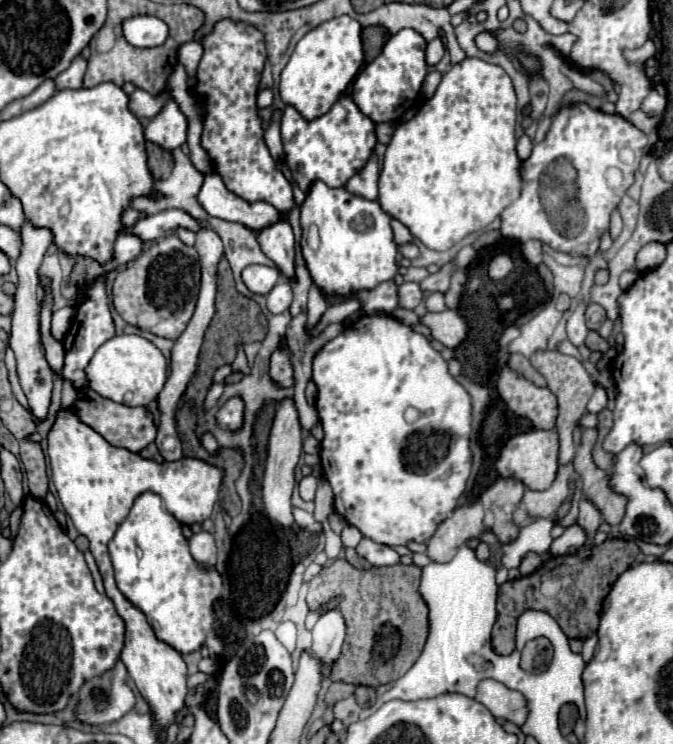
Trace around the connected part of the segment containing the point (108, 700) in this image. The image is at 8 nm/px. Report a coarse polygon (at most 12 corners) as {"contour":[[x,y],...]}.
{"contour":[[118,662],[78,692],[76,716],[102,726],[134,708]]}

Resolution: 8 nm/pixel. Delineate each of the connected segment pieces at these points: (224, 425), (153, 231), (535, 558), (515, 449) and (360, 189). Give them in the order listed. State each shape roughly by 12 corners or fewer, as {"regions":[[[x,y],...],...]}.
{"regions":[[[228,398],[216,412],[218,428],[238,432],[244,424],[244,402]],[[166,210],[140,218],[120,234],[156,240],[168,230],[184,226],[198,230],[200,224],[182,210]],[[528,554],[522,560],[520,574],[532,574],[540,568],[538,554]],[[556,430],[512,436],[496,460],[502,478],[546,490],[558,470]],[[370,158],[346,190],[366,198],[378,198],[378,162]]]}

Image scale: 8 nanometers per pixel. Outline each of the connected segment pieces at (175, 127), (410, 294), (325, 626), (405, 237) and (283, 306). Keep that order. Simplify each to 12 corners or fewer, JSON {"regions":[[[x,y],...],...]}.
{"regions":[[[172,92],[144,128],[166,150],[186,142],[188,122]],[[416,282],[398,286],[398,306],[414,310],[422,300]],[[338,610],[312,628],[312,654],[324,678],[340,656],[346,624]],[[392,218],[394,240],[398,244],[412,242],[412,234],[400,220]],[[280,280],[266,296],[268,310],[282,314],[292,304],[292,286]]]}

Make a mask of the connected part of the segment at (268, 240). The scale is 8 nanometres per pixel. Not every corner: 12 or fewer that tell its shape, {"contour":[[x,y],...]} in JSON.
{"contour":[[290,224],[258,232],[262,252],[296,280],[296,240]]}

